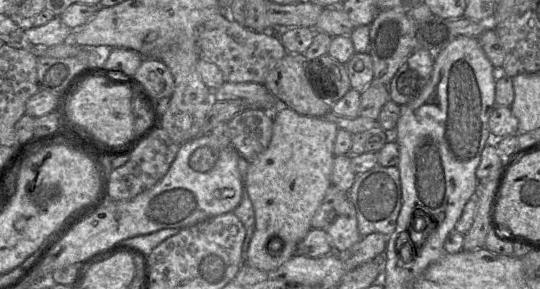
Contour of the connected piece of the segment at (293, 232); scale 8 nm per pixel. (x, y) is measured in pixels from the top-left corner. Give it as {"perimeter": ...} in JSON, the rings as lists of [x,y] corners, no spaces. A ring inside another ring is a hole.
{"perimeter":[[[282,105],[272,114],[272,137],[268,147],[249,163],[246,189],[255,214],[255,230],[246,252],[246,263],[263,271],[280,267],[296,254],[298,243],[311,229],[311,220],[332,185],[334,142],[339,127],[323,117],[304,116]]]}

